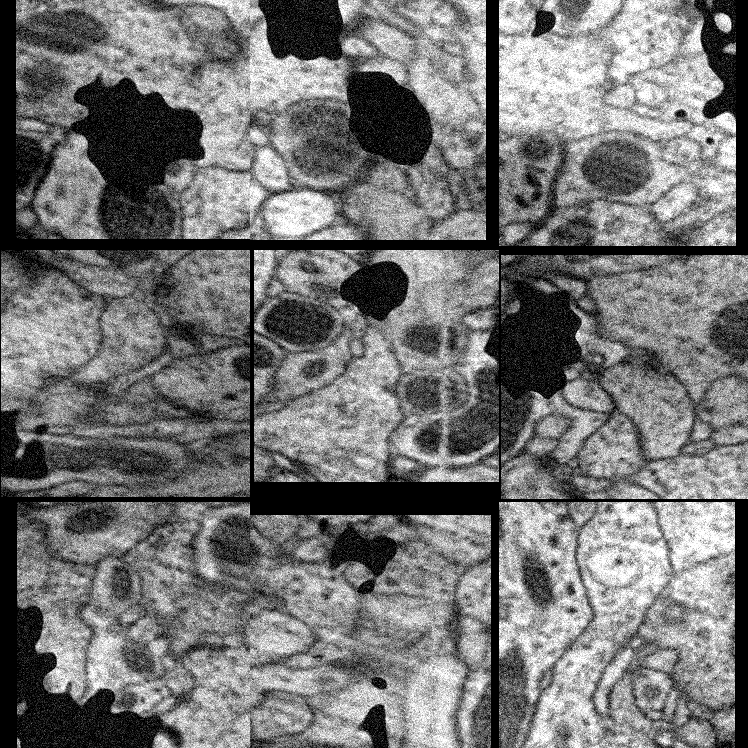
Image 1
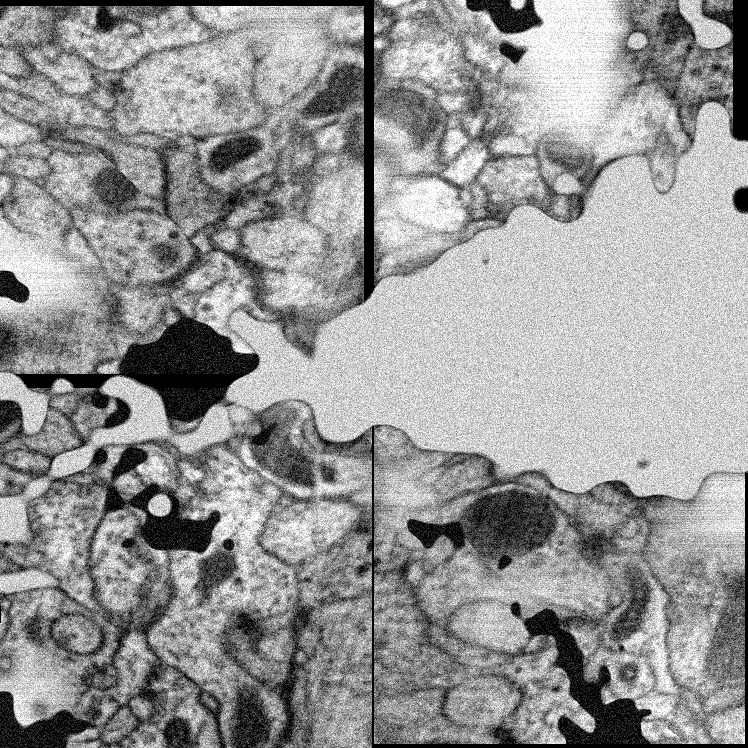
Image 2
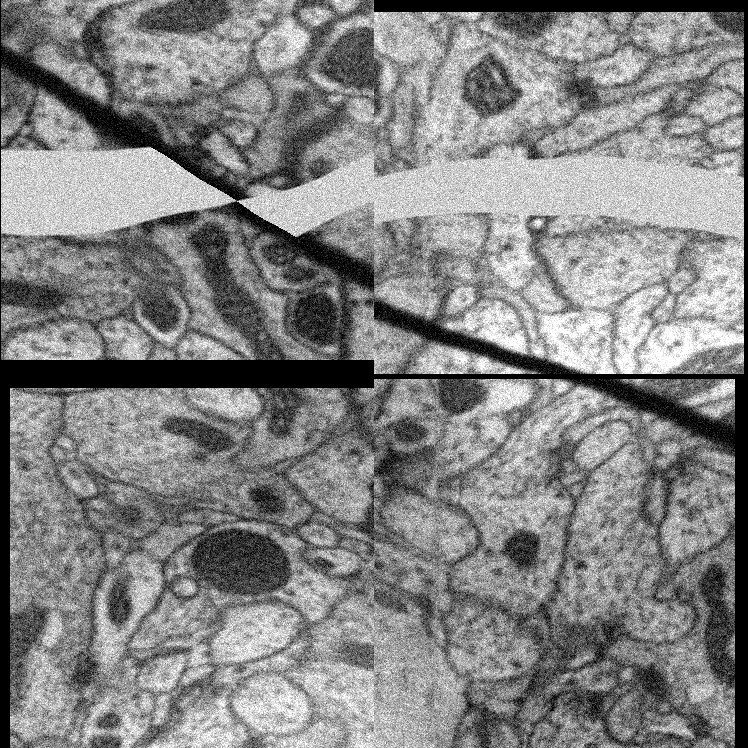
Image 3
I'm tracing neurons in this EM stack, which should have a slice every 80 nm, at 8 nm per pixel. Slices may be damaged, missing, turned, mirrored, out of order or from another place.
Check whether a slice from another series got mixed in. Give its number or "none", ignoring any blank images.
none

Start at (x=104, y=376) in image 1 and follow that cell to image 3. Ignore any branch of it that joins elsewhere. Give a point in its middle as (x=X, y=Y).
(x=124, y=343)

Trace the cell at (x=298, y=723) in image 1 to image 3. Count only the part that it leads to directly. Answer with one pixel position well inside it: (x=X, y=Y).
(x=267, y=703)

